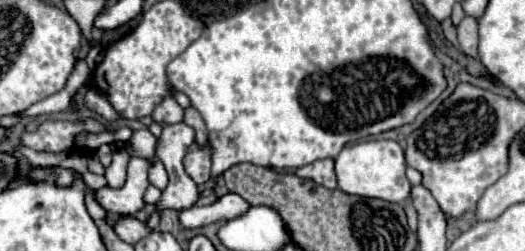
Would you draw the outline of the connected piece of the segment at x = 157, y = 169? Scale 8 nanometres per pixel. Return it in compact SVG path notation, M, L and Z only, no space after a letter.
M154 156L149 162L149 182L162 191L163 189L165 189L169 181L166 169L161 161L157 158L157 156Z

